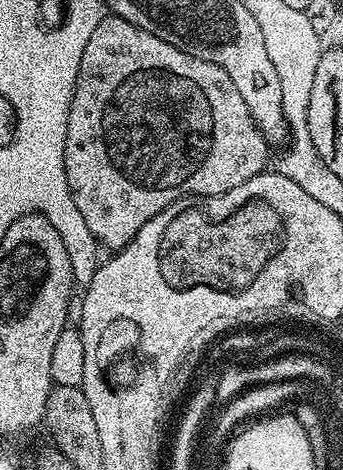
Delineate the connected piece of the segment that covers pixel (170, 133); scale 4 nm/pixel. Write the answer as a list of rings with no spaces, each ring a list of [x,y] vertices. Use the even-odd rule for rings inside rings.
[[[106,16],[91,30],[83,51],[77,55],[79,71],[77,72],[77,84],[73,92],[73,100],[69,108],[69,120],[67,121],[67,135],[65,136],[65,176],[69,180],[69,192],[71,204],[77,208],[81,216],[85,216],[87,230],[93,232],[93,236],[99,242],[100,247],[114,252],[121,249],[153,216],[157,216],[169,204],[173,204],[179,198],[198,196],[200,194],[224,194],[229,188],[237,188],[237,184],[245,184],[245,180],[253,180],[253,176],[264,173],[269,166],[267,153],[269,147],[261,136],[249,108],[245,108],[245,100],[241,100],[241,92],[233,85],[233,80],[221,66],[213,64],[209,60],[201,60],[197,56],[189,56],[189,52],[181,52],[181,48],[173,48],[165,40],[153,36],[153,32],[145,32],[129,20]]]

